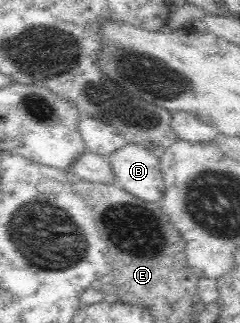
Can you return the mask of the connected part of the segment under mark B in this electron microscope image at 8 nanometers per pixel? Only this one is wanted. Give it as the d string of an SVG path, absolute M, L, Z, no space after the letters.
M126 145L109 156L115 184L138 200L159 203L165 194L160 159L143 147Z

